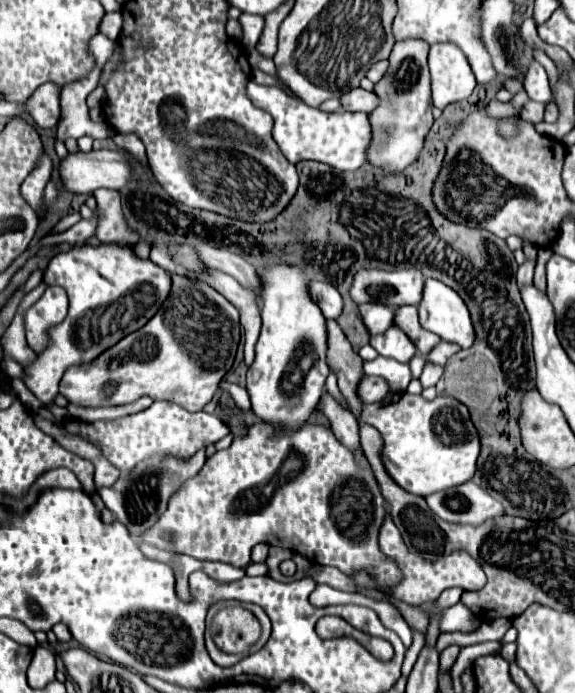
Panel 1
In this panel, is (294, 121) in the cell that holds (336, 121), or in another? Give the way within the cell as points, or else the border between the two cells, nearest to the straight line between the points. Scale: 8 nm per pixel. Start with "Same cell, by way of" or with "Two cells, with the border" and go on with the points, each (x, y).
Same cell, by way of (324, 124), (301, 110), (294, 119)

